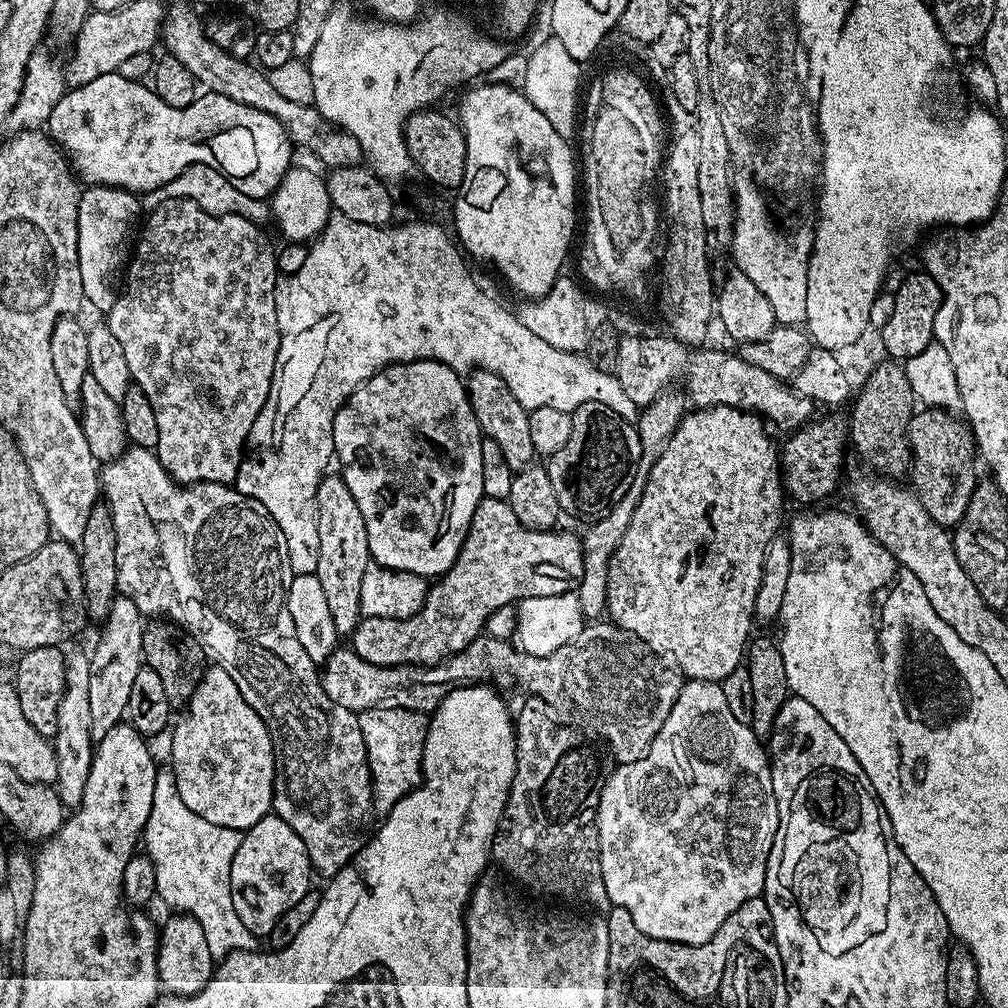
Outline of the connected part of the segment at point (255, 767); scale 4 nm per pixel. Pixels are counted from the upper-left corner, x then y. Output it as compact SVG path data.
M217 666L204 669L204 677L186 705L184 717L175 721L172 732L172 764L178 794L198 818L214 822L214 826L226 826L247 830L263 816L272 812L272 787L276 781L277 749L271 740L264 719L252 708L250 702L242 696L237 683L226 670Z

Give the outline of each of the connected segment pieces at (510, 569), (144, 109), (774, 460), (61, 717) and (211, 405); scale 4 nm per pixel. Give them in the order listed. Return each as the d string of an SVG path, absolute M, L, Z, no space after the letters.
M485 496L474 510L474 518L458 550L458 558L452 563L450 570L429 587L424 605L405 620L363 617L352 631L350 648L366 662L374 662L374 666L441 664L443 660L466 651L475 640L481 639L482 633L487 629L488 619L502 606L516 604L535 596L575 593L582 578L584 545L577 533L575 536L572 532L560 531L528 528L522 522L518 522L507 500Z
M119 72L102 74L102 78L94 78L94 82L77 88L69 87L51 111L46 132L66 153L85 185L124 188L137 194L167 189L168 183L181 176L190 165L204 161L224 173L242 194L267 201L293 163L294 145L278 118L209 91L185 108L166 106L156 91L146 89L139 80L124 78Z
M730 406L696 408L683 415L667 446L656 460L651 461L649 468L652 469L647 469L648 481L642 490L642 498L634 510L634 518L630 518L630 526L626 526L626 534L622 534L622 542L610 558L610 568L606 578L608 591L606 612L611 623L624 628L627 632L633 632L638 639L646 642L646 646L657 656L671 661L688 680L717 682L724 680L731 671L741 667L749 639L753 635L754 602L758 586L762 582L766 550L772 539L781 531L780 519L784 516L784 500L786 501L778 444L768 437L767 430L769 431L761 417Z
M76 652L69 655L64 670L64 693L58 706L58 722L54 747L58 758L58 774L55 790L60 795L65 809L75 810L80 807L82 794L86 790L86 780L90 778L90 766L94 741L92 738L92 723L90 722L90 660L87 655Z
M165 199L152 213L147 213L142 224L142 231L134 244L134 255L126 269L127 284L114 306L106 314L106 326L122 342L122 350L126 350L126 366L130 366L130 374L137 387L150 398L150 406L154 406L154 414L158 418L158 446L155 454L160 465L169 476L182 485L194 483L222 483L231 485L240 469L240 461L246 452L248 435L254 426L254 418L262 410L266 398L270 394L272 375L276 365L276 355L280 345L278 330L278 314L276 313L276 285L278 271L276 252L268 245L261 225L245 216L216 216L212 212L202 210L193 200Z

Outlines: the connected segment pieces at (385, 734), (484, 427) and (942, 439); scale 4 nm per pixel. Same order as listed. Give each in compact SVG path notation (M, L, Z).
M370 708L359 713L359 720L372 775L372 809L377 817L383 818L407 792L420 785L420 763L429 717L405 708Z
M473 371L467 377L466 387L468 390L468 401L474 410L474 418L478 422L481 433L487 439L498 442L498 447L502 450L502 458L506 458L506 466L510 466L513 473L523 472L529 464L537 459L534 441L530 439L529 409L524 408L522 402L518 402L518 398L514 398L514 394L510 394L510 386L506 386L506 382L502 382L502 378L493 372Z
M929 407L927 410L920 411L917 411L912 421L908 423L908 447L912 449L910 488L921 500L922 506L926 508L926 513L930 514L930 517L940 523L942 527L952 530L966 514L966 506L970 506L970 498L978 483L976 468L972 465L972 456L974 460L972 430L963 419L941 409Z

